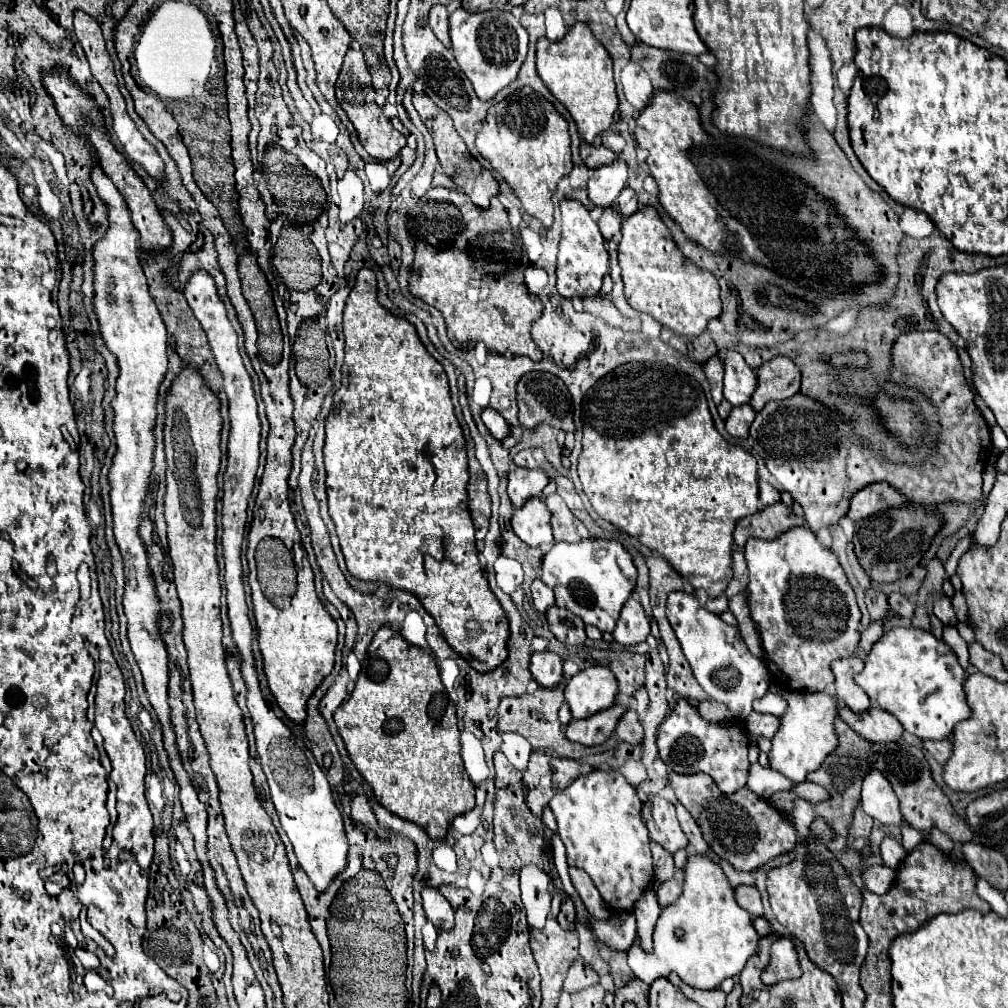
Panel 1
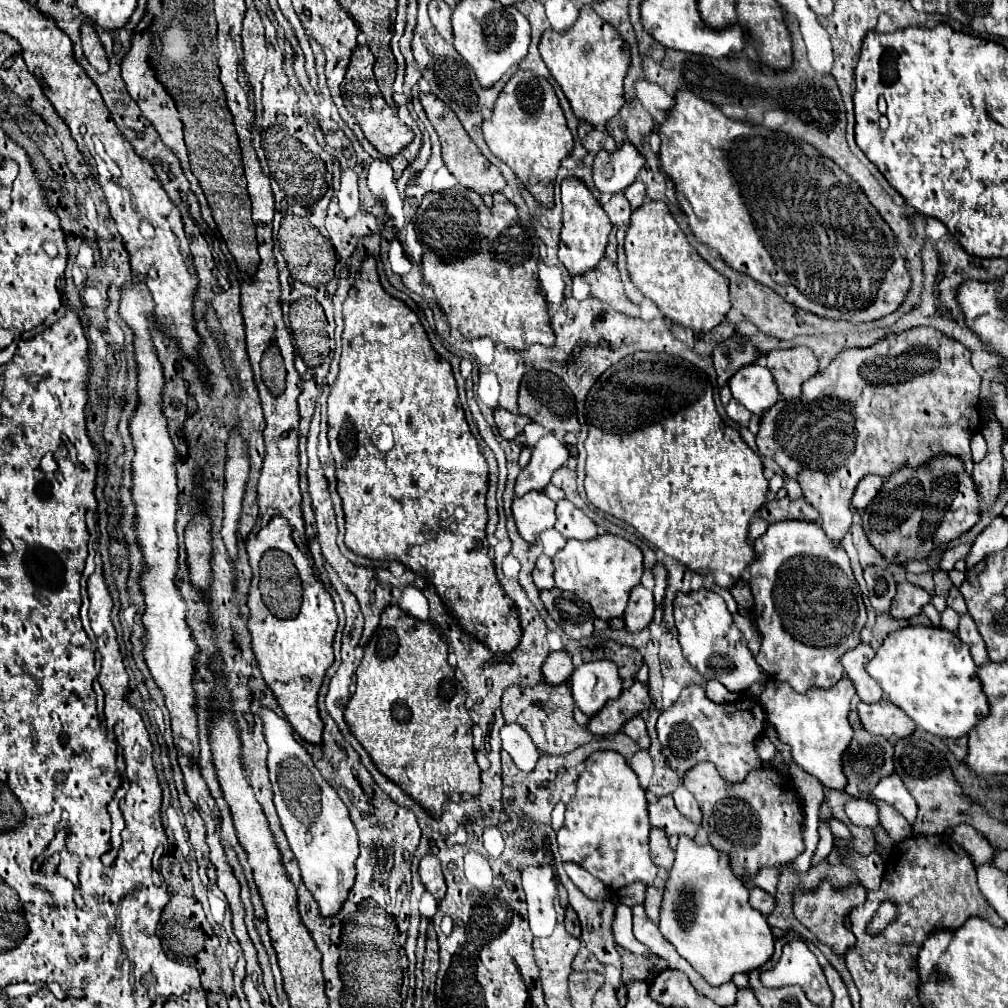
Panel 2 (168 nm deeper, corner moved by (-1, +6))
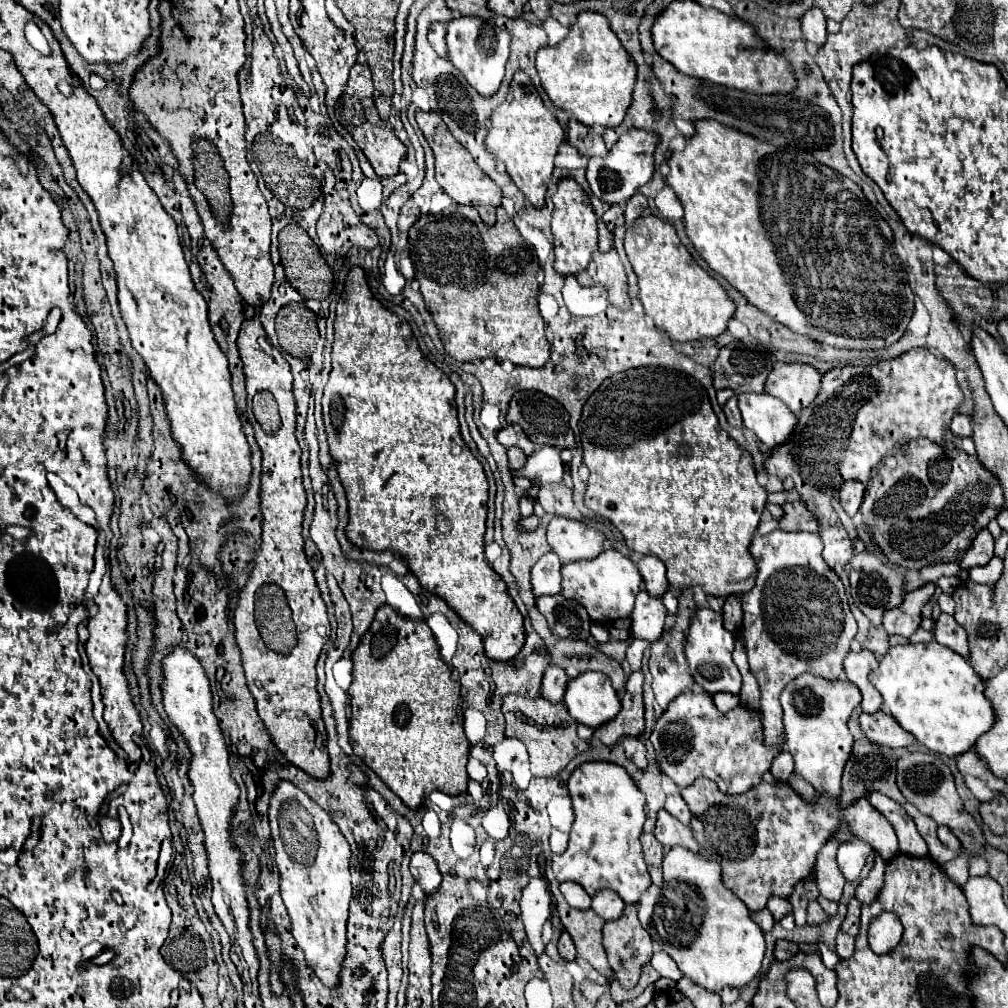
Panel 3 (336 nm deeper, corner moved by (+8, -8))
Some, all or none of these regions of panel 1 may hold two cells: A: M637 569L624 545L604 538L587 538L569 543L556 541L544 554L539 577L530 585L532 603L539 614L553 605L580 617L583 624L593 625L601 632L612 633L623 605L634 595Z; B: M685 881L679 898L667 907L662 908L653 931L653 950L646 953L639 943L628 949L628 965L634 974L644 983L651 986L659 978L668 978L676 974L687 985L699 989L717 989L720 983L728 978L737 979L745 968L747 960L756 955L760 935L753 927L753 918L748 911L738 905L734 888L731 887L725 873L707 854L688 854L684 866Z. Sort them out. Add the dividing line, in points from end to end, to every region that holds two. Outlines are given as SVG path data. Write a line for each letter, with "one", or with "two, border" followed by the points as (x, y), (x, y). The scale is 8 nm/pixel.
A: two, border (539, 576), (552, 591), (556, 603)
B: one

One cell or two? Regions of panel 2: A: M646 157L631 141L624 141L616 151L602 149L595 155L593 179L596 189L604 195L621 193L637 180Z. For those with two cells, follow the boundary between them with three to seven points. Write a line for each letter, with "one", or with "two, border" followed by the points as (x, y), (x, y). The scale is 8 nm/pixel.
A: one

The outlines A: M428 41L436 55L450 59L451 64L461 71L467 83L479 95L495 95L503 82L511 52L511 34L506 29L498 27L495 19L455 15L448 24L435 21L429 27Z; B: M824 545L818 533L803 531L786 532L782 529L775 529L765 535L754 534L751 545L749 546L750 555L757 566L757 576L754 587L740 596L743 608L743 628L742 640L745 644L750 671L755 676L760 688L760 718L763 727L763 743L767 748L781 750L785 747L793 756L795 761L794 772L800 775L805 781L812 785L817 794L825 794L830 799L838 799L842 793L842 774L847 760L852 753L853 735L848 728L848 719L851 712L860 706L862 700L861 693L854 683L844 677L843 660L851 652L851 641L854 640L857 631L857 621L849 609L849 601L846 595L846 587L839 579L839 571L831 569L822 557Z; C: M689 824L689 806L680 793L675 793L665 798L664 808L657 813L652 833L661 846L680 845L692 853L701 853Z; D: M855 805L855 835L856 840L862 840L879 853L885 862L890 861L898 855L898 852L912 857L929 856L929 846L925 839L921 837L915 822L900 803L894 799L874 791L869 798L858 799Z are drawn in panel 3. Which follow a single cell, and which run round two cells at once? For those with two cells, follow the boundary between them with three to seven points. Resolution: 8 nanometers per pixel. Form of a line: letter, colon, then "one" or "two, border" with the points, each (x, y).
A: two, border (446, 24), (445, 43), (448, 57)
B: two, border (842, 678), (822, 678), (807, 672), (799, 674), (780, 692), (784, 746)
C: two, border (663, 808), (676, 818), (688, 825)
D: two, border (868, 798), (869, 802), (891, 825), (896, 834), (900, 851)

